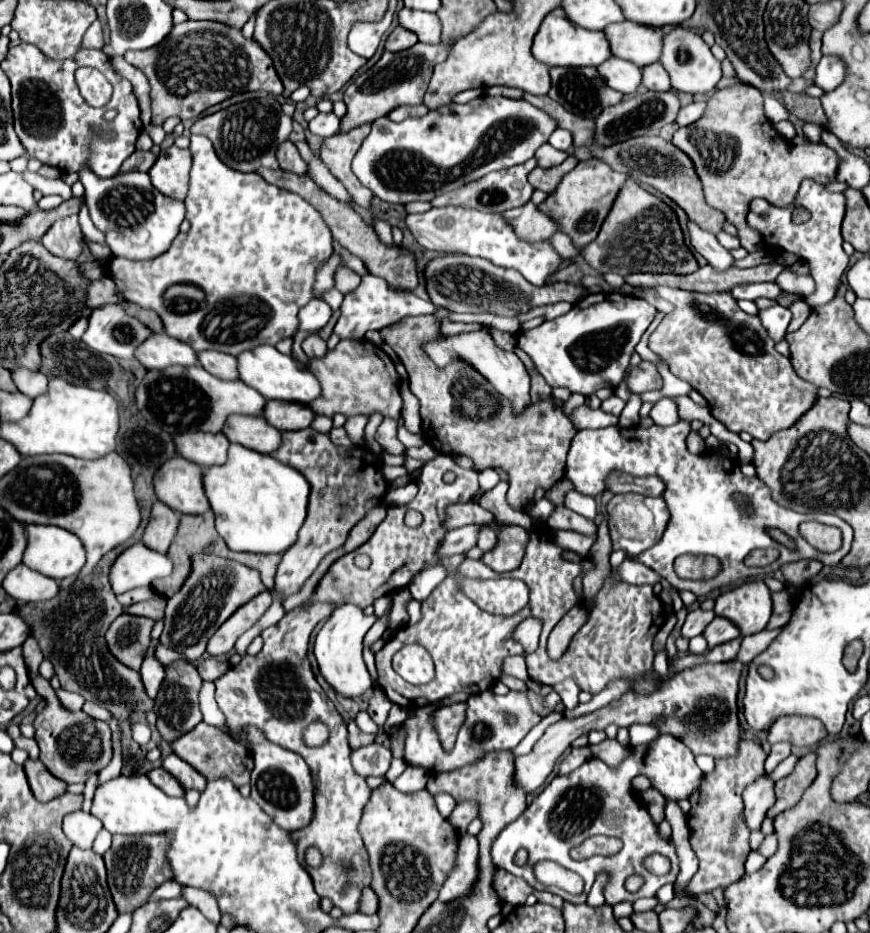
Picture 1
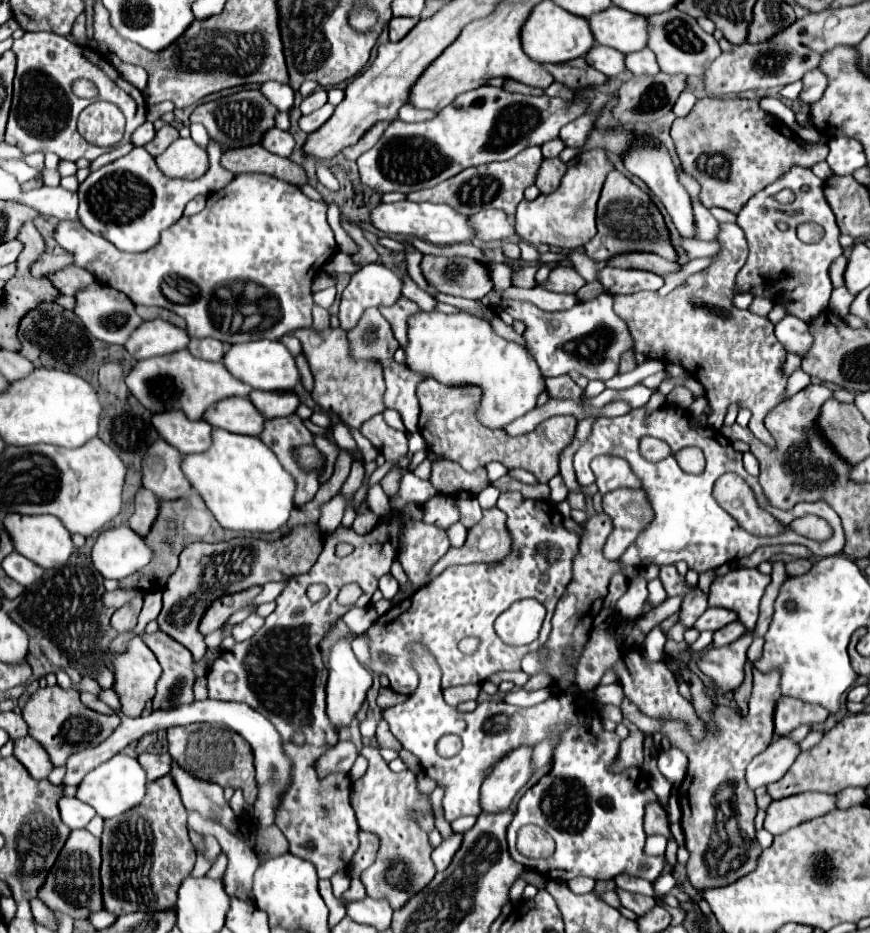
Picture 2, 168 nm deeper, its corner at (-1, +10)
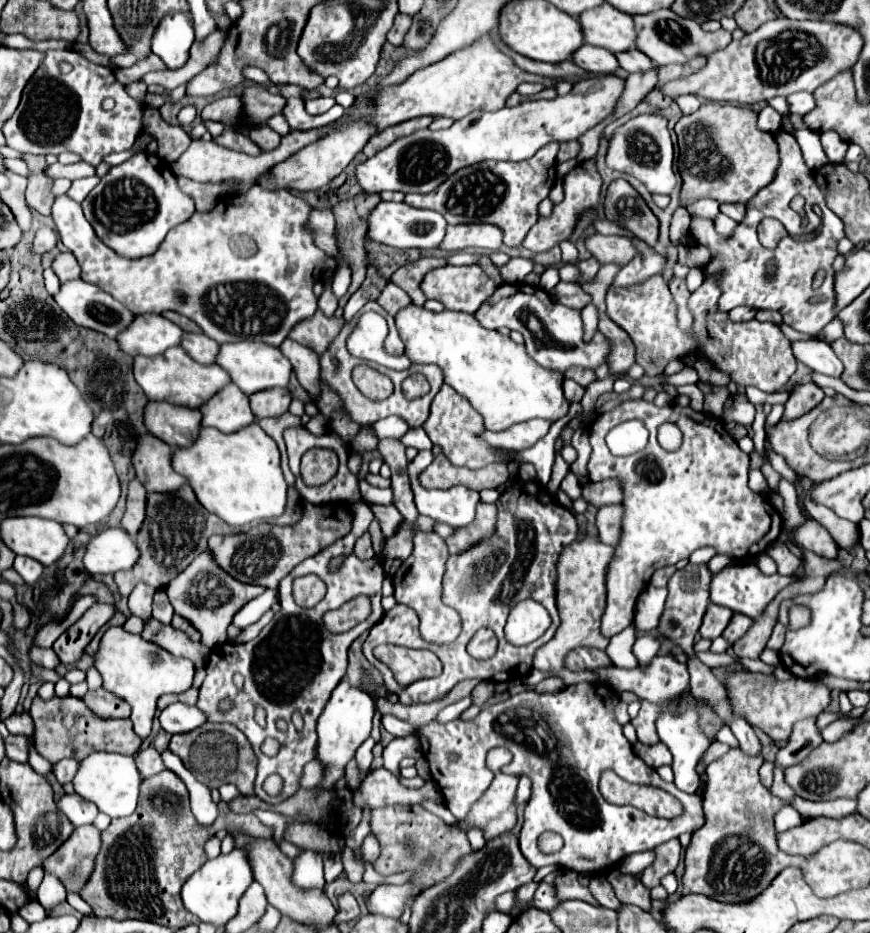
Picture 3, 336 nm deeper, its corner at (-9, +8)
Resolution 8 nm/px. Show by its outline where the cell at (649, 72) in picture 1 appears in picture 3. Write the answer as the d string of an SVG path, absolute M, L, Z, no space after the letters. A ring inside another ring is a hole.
M636 48L620 52L620 54L616 54L616 58L618 58L620 68L624 68L624 72L628 72L628 74L630 72L646 72L646 70L650 70L654 66L652 60L646 54L638 52Z

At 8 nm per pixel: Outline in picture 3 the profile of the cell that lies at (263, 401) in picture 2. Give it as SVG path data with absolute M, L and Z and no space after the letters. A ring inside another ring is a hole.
M270 388L270 390L260 390L250 396L250 408L256 416L256 420L268 418L268 416L280 416L288 410L290 406L290 392L288 388Z

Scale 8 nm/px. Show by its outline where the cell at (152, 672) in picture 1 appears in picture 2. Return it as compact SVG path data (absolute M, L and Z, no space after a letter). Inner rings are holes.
M134 636L128 642L128 650L112 658L112 666L116 672L114 686L118 688L124 714L140 716L146 700L154 698L156 682L162 674L154 652L140 636Z

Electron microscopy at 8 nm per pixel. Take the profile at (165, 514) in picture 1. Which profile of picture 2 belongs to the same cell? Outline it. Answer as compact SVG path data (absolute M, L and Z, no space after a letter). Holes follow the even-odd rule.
M140 488L136 492L136 510L128 520L128 524L136 534L146 538L150 534L154 520L158 518L158 512L160 512L160 500L150 490Z

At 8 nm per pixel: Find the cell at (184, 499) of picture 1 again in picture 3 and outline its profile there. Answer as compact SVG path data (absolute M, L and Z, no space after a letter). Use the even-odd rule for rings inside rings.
M152 434L138 438L132 452L136 478L148 492L170 492L186 484L186 478L172 470L172 448Z

